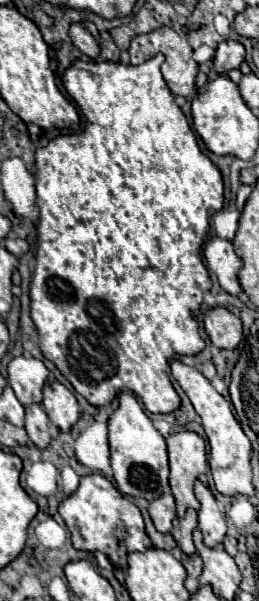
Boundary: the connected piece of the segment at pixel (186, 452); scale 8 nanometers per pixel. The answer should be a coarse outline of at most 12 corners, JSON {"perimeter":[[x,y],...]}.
{"perimeter":[[182,430],[166,438],[178,516],[198,510],[194,480],[206,472],[206,442]]}

